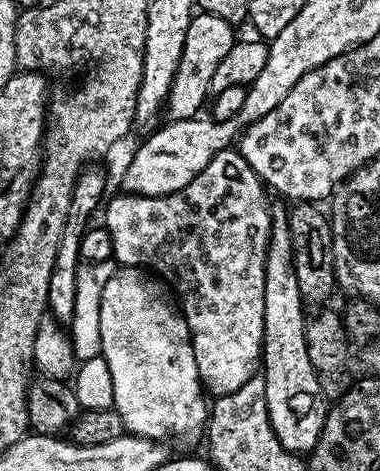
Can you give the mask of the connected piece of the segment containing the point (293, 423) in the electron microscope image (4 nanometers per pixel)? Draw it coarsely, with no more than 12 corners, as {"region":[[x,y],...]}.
{"region":[[274,206],[260,358],[283,449],[319,441],[327,400],[307,357],[289,212]]}

